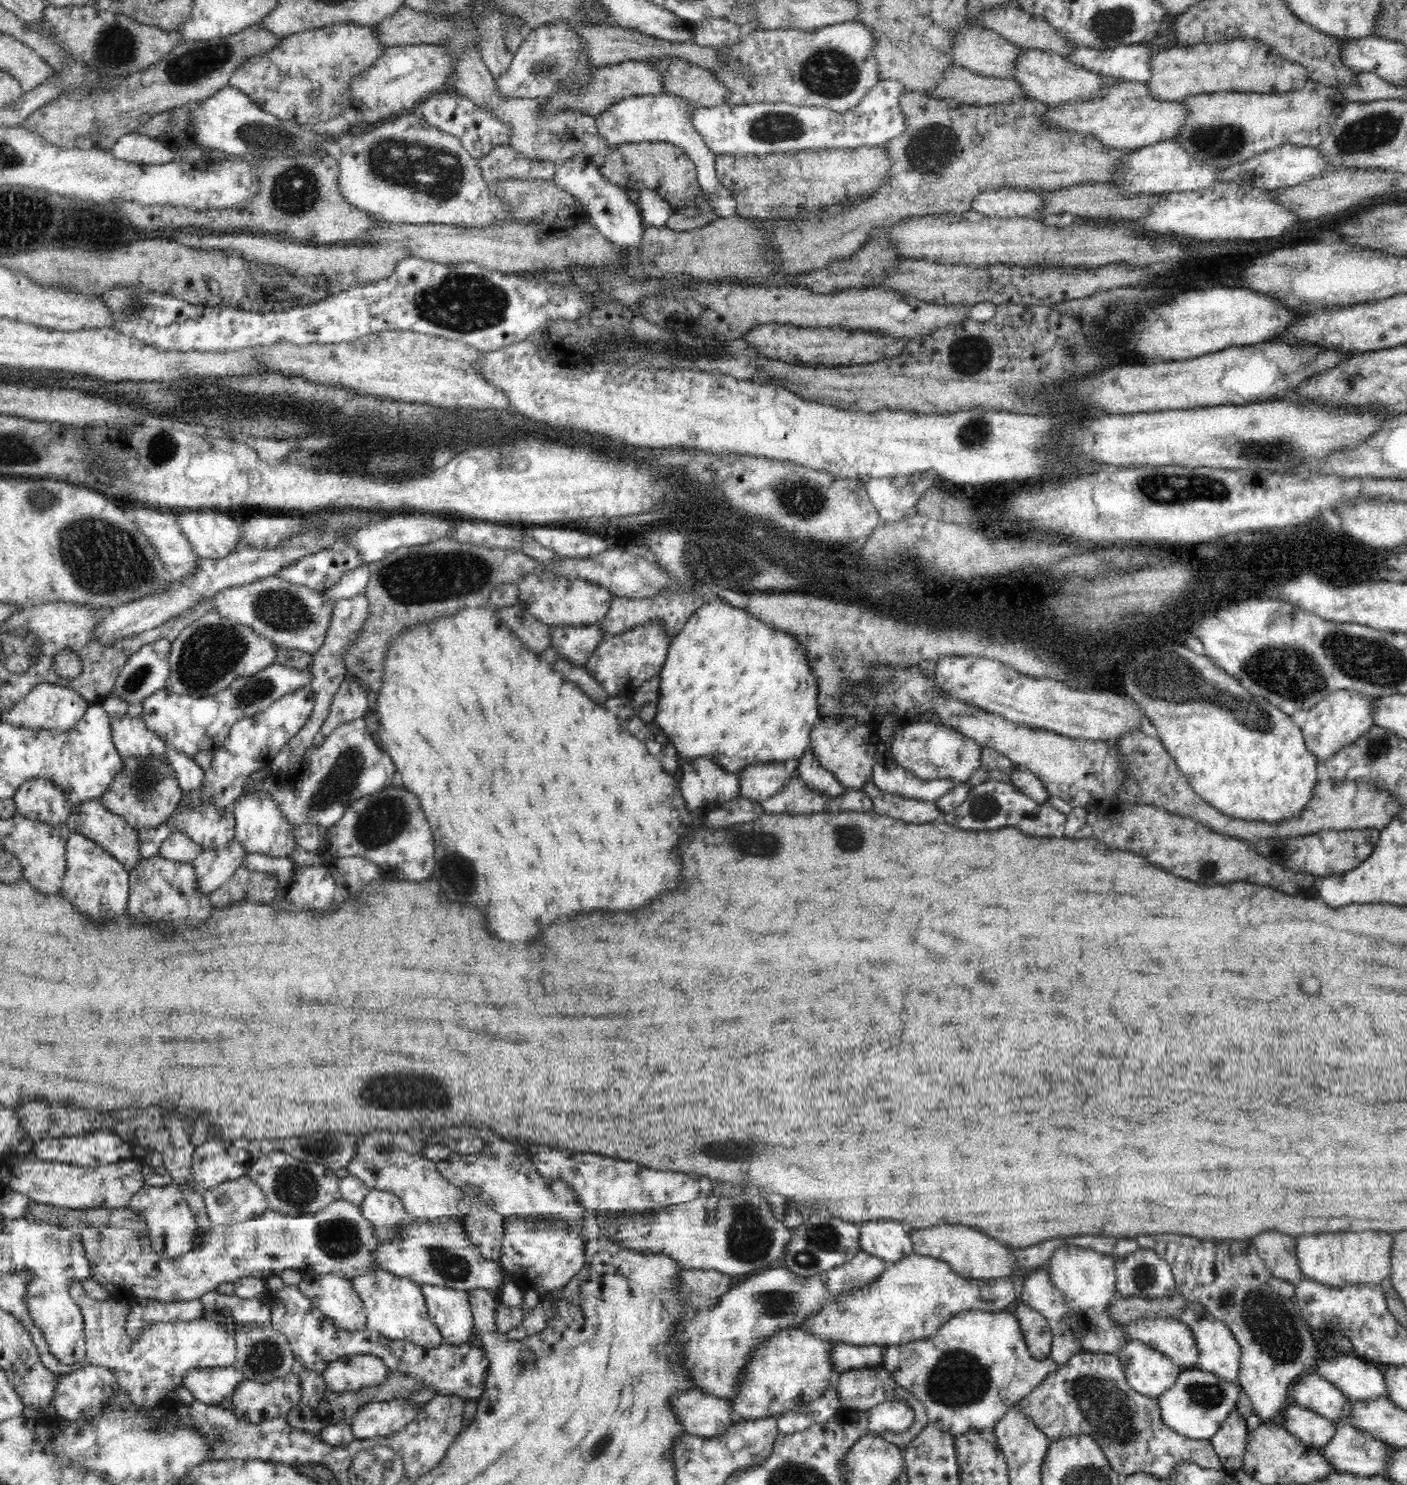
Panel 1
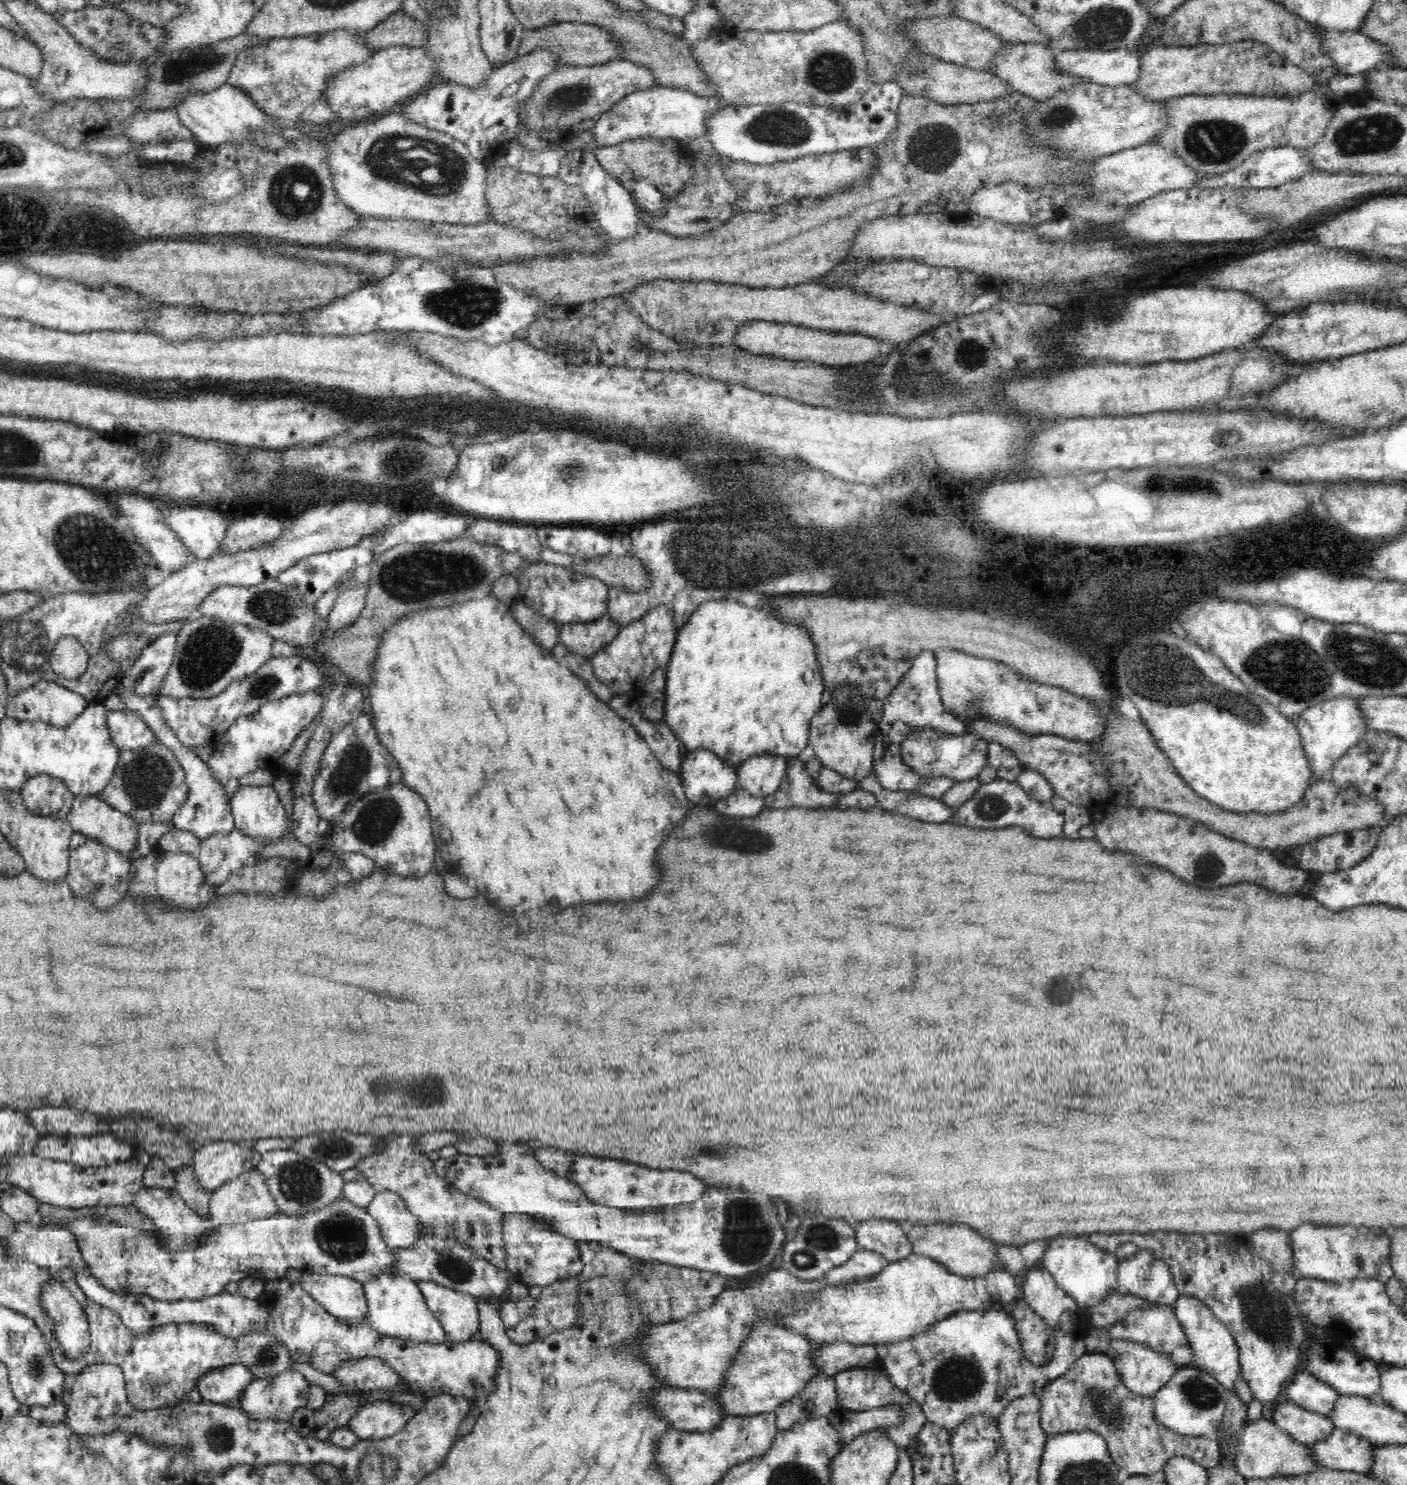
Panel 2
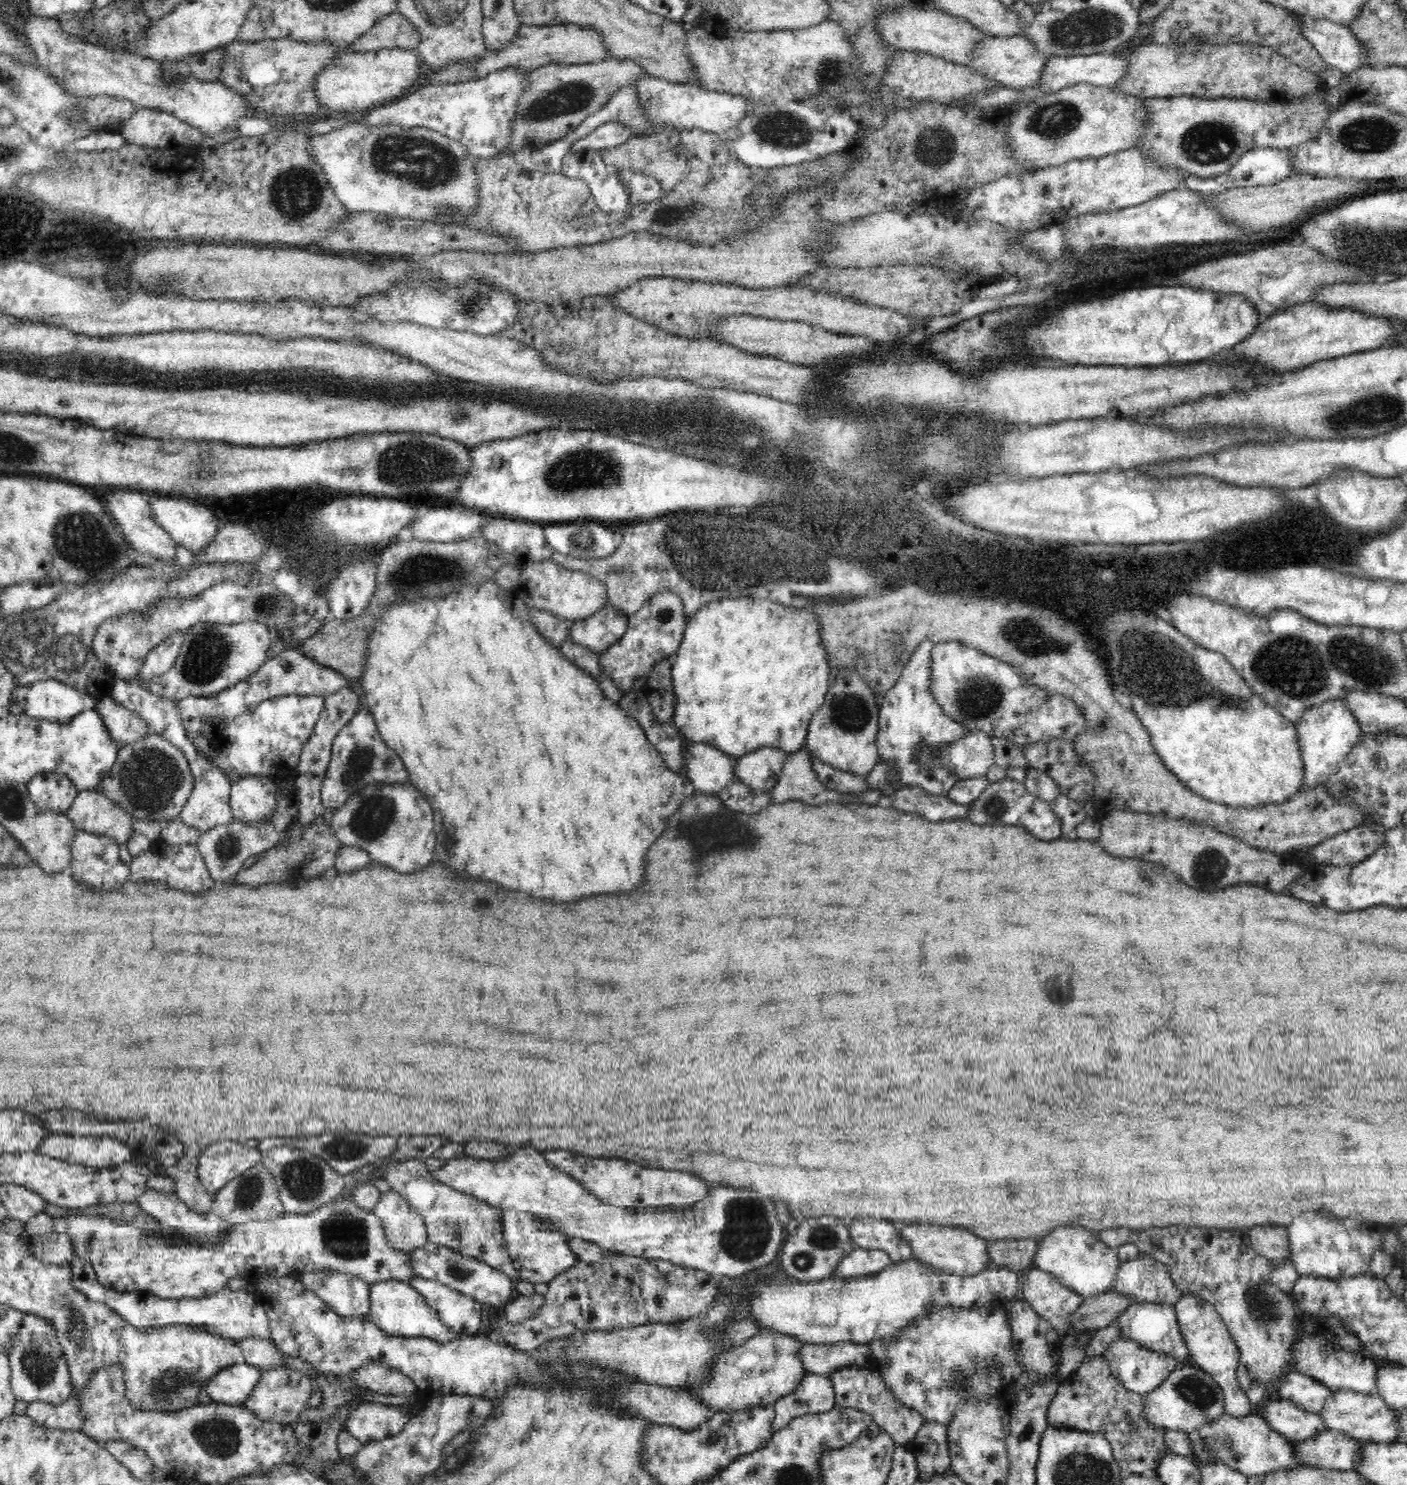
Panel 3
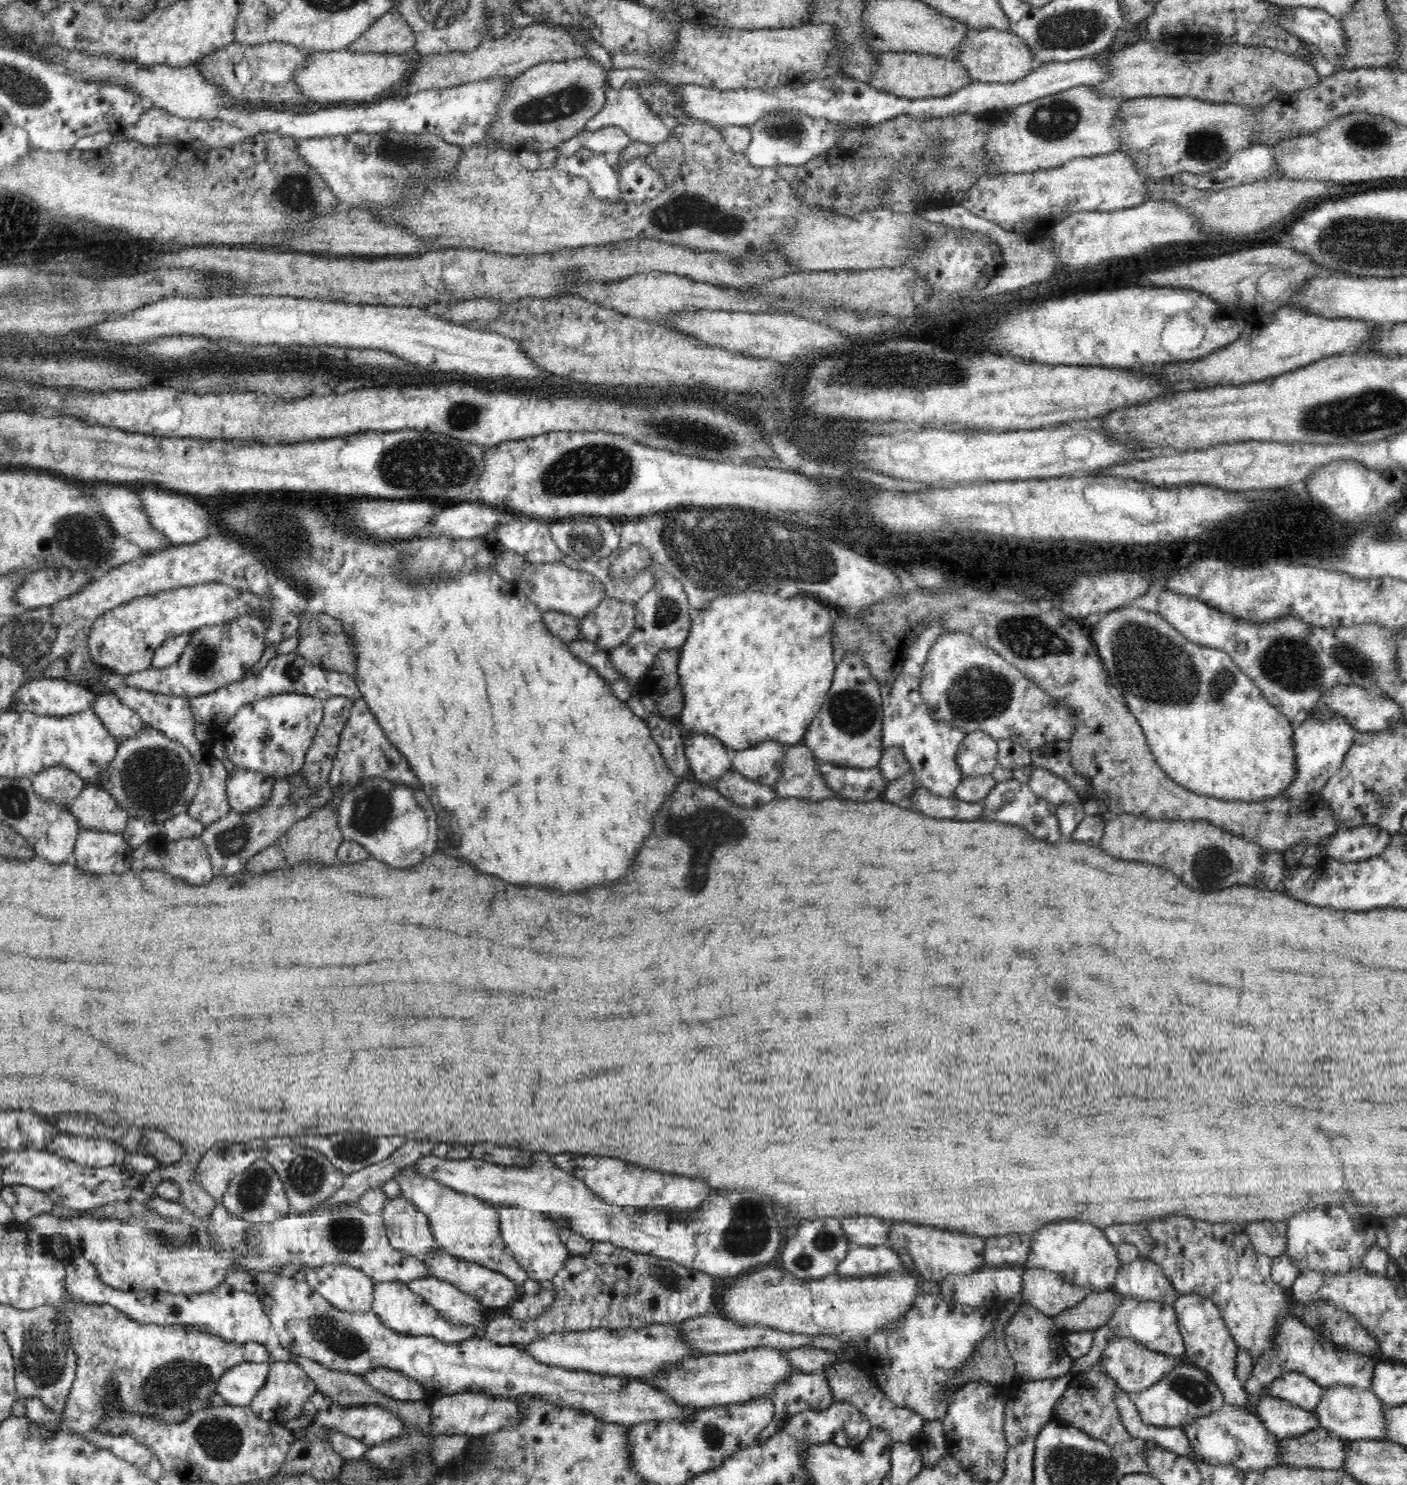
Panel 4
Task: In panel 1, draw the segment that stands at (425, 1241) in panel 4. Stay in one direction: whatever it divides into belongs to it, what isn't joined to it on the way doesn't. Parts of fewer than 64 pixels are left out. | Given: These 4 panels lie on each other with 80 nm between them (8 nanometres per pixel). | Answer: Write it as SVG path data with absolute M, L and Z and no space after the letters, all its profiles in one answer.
M370 1189L359 1206L380 1241L399 1238L401 1227L413 1218L404 1210L400 1198L384 1190Z

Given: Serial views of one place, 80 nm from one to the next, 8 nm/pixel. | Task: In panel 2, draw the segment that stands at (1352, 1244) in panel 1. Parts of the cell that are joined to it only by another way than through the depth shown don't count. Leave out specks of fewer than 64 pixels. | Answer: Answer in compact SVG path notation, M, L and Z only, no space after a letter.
M1302 1224L1292 1232L1294 1240L1293 1266L1298 1277L1320 1279L1341 1283L1352 1279L1376 1279L1380 1267L1388 1261L1391 1251L1390 1237L1382 1228L1354 1228L1354 1226L1334 1226L1318 1228Z

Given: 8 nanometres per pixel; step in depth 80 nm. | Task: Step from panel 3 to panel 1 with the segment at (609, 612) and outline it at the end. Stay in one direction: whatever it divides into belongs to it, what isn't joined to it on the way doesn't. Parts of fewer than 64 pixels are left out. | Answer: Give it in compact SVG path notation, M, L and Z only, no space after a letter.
M600 625L592 626L559 626L550 630L550 648L576 667L586 667L592 653L602 638Z

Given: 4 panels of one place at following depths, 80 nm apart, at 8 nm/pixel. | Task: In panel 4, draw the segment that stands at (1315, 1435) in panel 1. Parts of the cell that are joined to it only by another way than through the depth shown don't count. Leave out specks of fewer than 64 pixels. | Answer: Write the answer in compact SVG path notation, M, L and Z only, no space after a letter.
M1272 1396L1259 1400L1256 1415L1278 1441L1302 1438L1307 1432L1321 1426L1315 1411L1301 1409Z

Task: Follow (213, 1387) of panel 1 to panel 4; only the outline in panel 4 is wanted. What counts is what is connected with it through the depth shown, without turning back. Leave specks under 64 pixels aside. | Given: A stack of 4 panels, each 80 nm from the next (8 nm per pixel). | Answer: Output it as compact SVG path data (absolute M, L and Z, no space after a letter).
M241 1362L226 1370L214 1386L214 1394L220 1395L225 1404L248 1406L256 1392L264 1386L270 1363Z

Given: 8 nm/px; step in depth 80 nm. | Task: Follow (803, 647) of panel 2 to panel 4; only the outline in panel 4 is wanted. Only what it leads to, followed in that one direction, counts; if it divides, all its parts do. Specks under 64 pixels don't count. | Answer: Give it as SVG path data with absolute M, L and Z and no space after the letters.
M743 592L737 595L726 595L715 598L703 609L696 611L690 624L690 632L686 642L680 648L680 658L678 658L678 680L684 694L684 706L681 711L680 722L692 735L708 735L718 740L732 754L740 750L748 750L766 741L778 741L784 747L798 746L804 740L808 726L828 697L833 676L836 670L834 662L834 648L832 648L832 613L820 606L812 598L792 598L792 600L780 600L776 594L764 594L764 592Z

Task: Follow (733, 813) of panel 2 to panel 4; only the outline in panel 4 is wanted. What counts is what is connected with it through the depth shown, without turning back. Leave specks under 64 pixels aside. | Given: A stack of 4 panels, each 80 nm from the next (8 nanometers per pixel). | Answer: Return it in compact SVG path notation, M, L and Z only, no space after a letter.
M736 771L725 774L716 786L716 789L730 802L736 802L736 806L744 808L756 808L776 798L770 785L762 785L746 779L744 775Z

